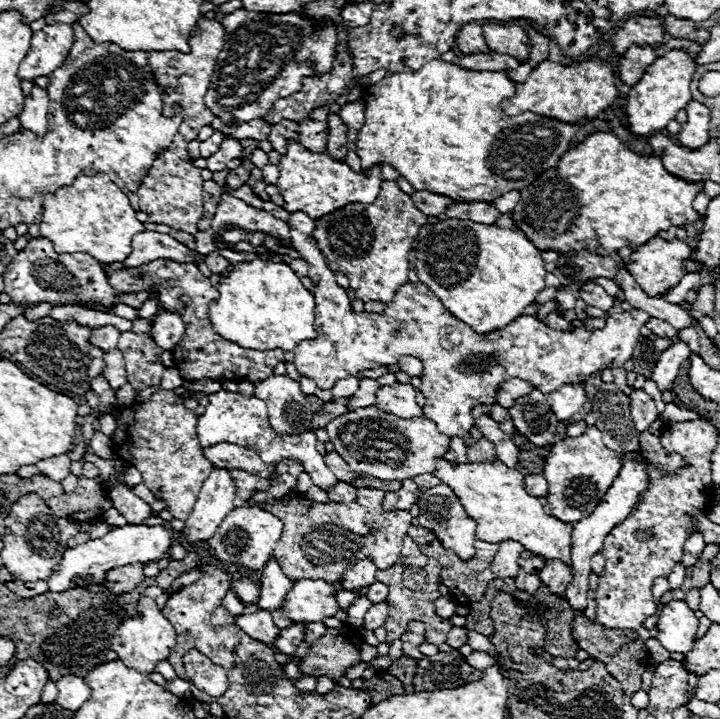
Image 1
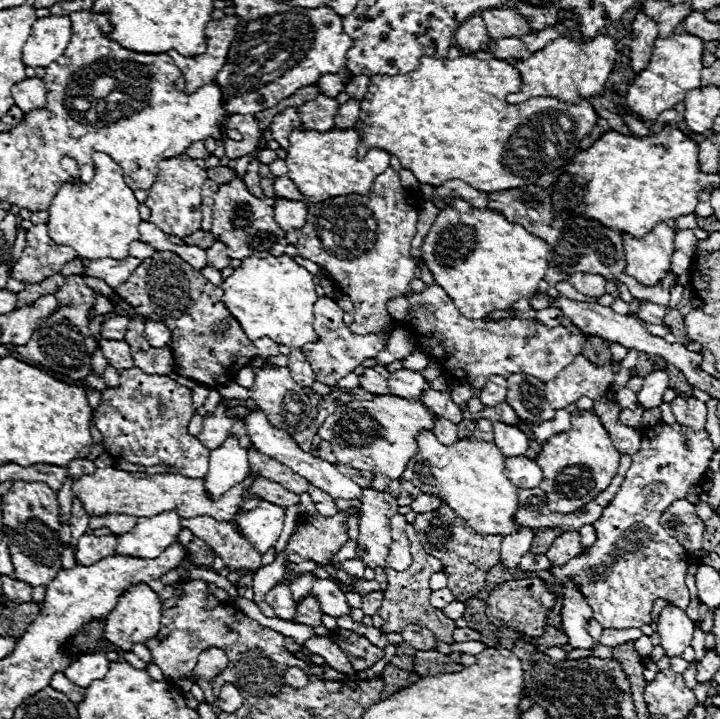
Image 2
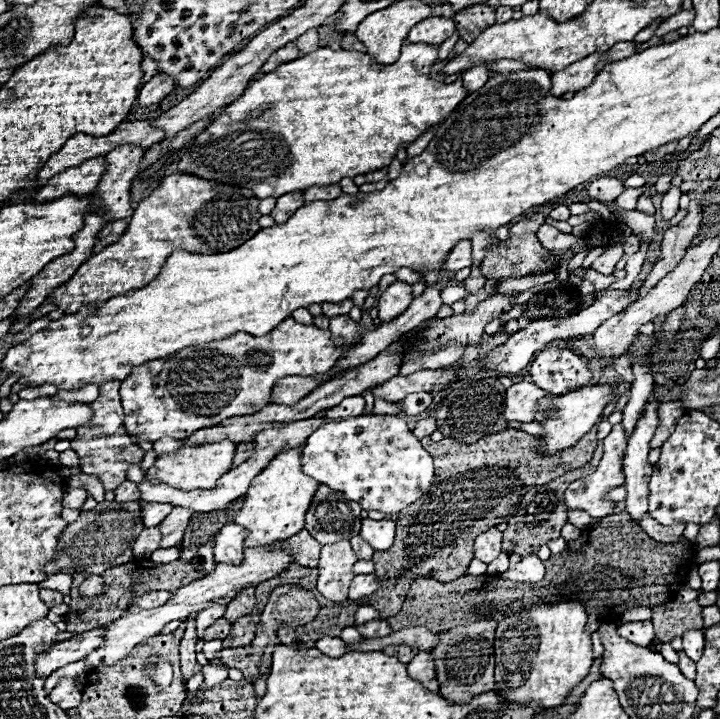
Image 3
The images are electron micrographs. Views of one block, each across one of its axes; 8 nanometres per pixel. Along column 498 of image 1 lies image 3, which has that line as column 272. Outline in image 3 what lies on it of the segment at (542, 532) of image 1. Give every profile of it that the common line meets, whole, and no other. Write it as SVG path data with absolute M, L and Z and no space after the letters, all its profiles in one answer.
M288 450L284 454L278 454L268 464L268 468L252 480L248 492L244 494L244 504L234 516L234 524L240 524L248 532L244 546L264 546L298 534L304 528L306 508L310 506L314 488L318 486L320 484L316 480L310 480L306 474L300 472L300 450Z

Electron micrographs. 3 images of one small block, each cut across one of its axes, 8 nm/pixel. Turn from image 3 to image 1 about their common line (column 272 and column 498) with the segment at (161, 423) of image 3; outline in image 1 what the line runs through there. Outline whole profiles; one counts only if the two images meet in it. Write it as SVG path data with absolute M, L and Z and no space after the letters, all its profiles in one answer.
M292 212L288 218L292 248L310 264L310 280L314 282L316 300L316 340L302 342L296 348L294 366L300 374L316 380L318 388L330 390L338 380L356 376L362 370L396 364L404 354L422 360L422 394L426 398L424 416L436 424L446 436L464 438L474 426L470 408L476 404L494 404L500 382L520 378L540 392L548 394L562 384L584 382L590 374L604 368L624 368L640 338L640 328L648 322L648 312L632 308L630 312L614 314L606 320L602 330L588 332L574 328L570 332L554 330L534 316L520 316L514 324L498 332L478 334L464 322L456 320L430 288L422 282L402 284L384 314L352 312L346 290L334 280L334 272L326 266L326 258L312 236L314 220L304 212Z

